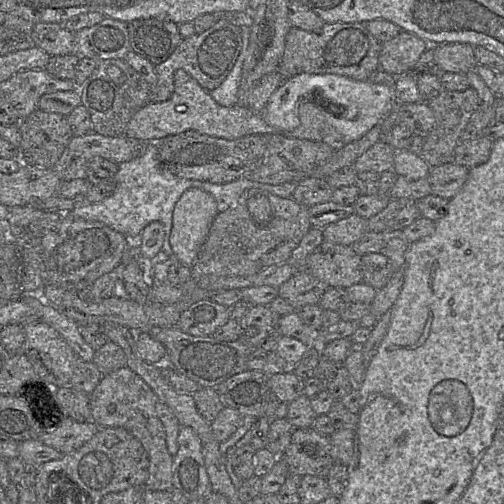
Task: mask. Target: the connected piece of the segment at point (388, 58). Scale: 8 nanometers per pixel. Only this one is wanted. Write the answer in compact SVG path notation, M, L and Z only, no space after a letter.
M400 30L392 39L382 43L379 68L395 77L404 75L429 44L413 33Z

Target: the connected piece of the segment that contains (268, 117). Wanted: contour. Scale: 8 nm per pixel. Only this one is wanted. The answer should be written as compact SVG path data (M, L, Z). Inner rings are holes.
M302 73L285 79L271 95L261 114L266 123L278 130L293 130L300 124L300 101L308 96L313 108L324 110L327 123L340 135L345 144L362 138L391 111L393 89L382 84L373 84L368 80L356 81L337 74ZM318 93L318 97L314 97Z

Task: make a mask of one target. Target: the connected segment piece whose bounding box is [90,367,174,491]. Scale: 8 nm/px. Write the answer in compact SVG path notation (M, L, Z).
M128 367L104 375L90 394L91 420L100 427L123 428L143 446L148 456L146 490L173 491L173 460L166 443L164 426L157 416L158 398L147 383Z

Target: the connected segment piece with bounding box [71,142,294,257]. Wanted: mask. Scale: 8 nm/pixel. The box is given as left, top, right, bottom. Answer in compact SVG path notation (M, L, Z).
M146 142L142 154L132 160L118 164L118 170L113 180L115 181L115 189L110 196L97 203L80 204L71 211L71 214L85 220L102 222L130 240L137 240L148 224L158 221L164 228L161 255L166 257L174 257L170 245L172 215L176 202L186 190L198 188L211 194L217 202L218 212L221 213L233 207L243 192L248 189L262 189L281 198L292 198L294 186L265 184L248 178L239 178L223 184L177 178L161 166L157 142Z

